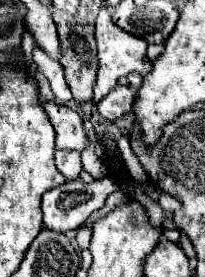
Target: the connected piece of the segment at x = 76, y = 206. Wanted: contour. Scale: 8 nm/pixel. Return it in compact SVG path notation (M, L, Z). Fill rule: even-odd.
M76 178L72 182L64 182L62 186L56 186L52 190L48 190L44 196L42 196L42 212L44 212L44 226L48 230L54 230L54 232L68 232L68 230L78 230L86 220L88 216L102 208L108 194L114 192L118 188L118 184L112 180L112 178L102 178L102 180L96 180L94 184L86 184L84 180Z

